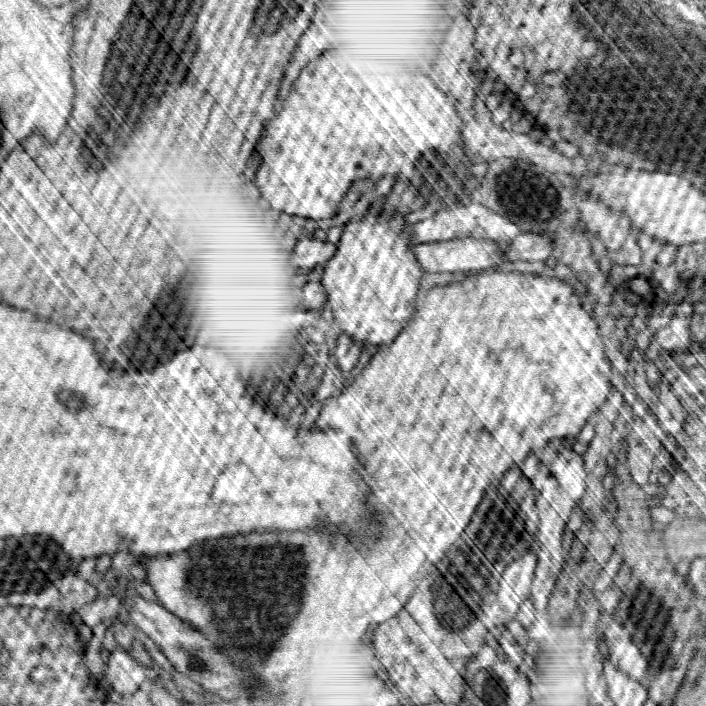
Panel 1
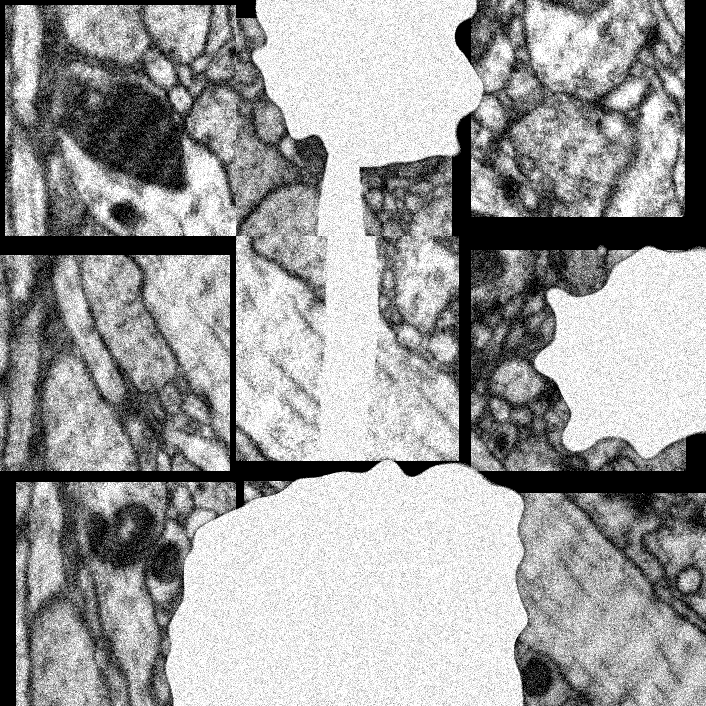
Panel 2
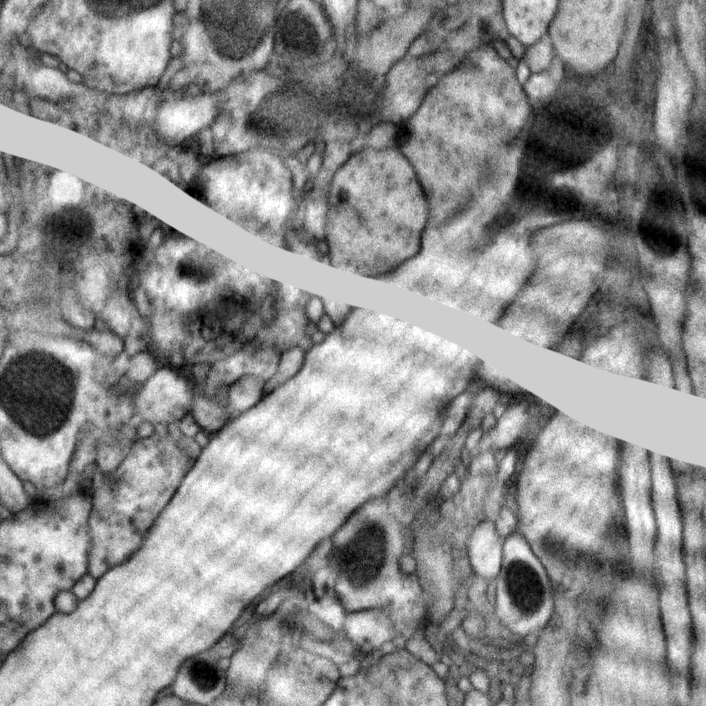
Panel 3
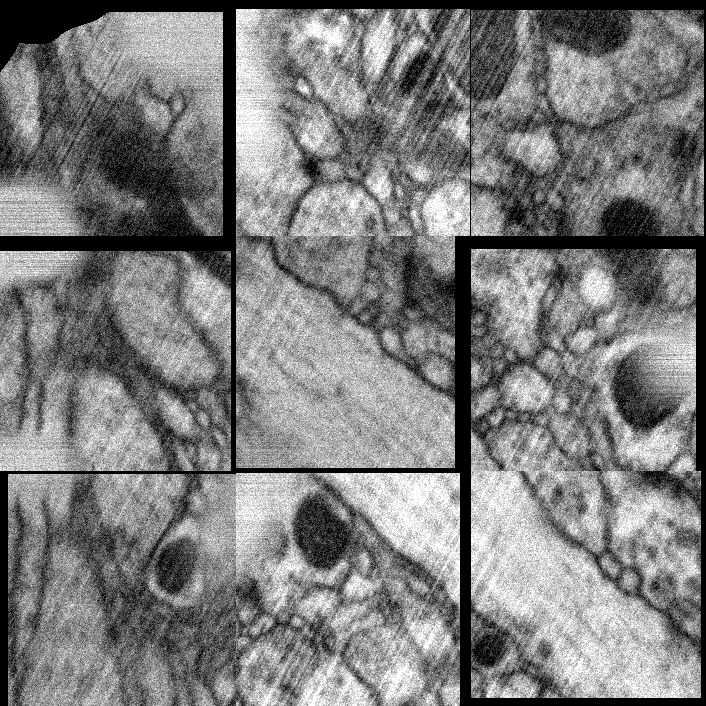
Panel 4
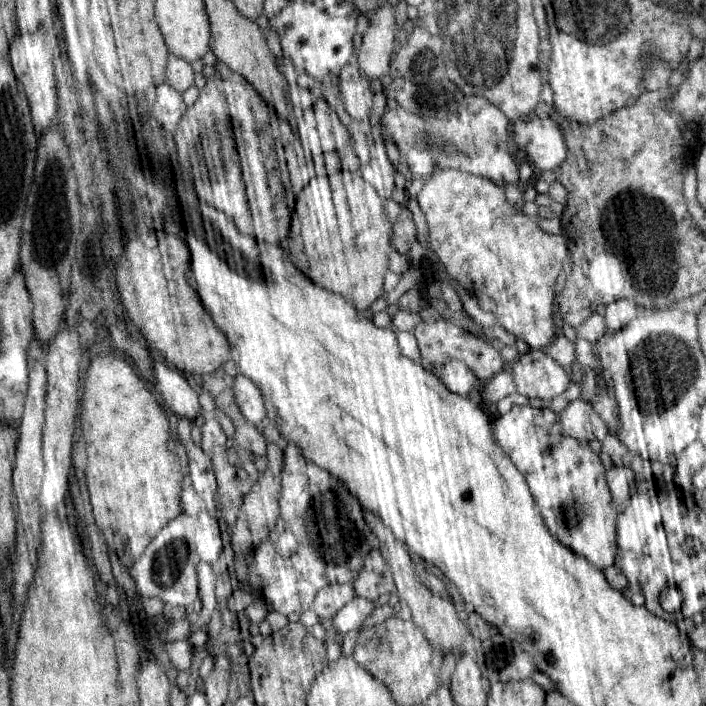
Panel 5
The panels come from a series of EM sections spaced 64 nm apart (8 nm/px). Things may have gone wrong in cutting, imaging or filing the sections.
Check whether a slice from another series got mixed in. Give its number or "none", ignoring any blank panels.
1

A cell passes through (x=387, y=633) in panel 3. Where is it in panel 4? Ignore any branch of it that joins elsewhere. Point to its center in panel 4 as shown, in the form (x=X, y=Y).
(x=314, y=606)

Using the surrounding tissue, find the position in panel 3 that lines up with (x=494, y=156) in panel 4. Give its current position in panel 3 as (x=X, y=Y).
(x=220, y=122)

